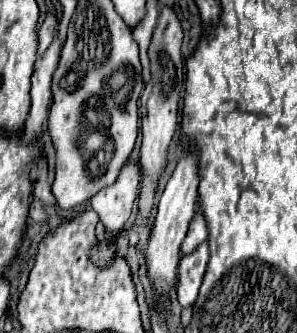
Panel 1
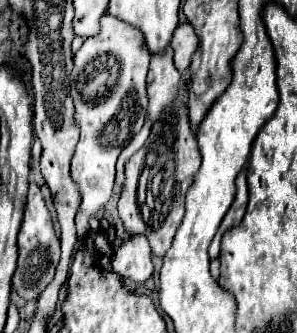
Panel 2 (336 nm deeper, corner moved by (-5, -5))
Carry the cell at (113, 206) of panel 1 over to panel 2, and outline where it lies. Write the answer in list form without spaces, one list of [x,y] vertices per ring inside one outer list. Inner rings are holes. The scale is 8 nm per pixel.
[[[135,234],[123,246],[115,249],[113,270],[121,274],[121,278],[129,278],[137,284],[143,284],[153,274],[151,264],[151,248],[145,236]]]

